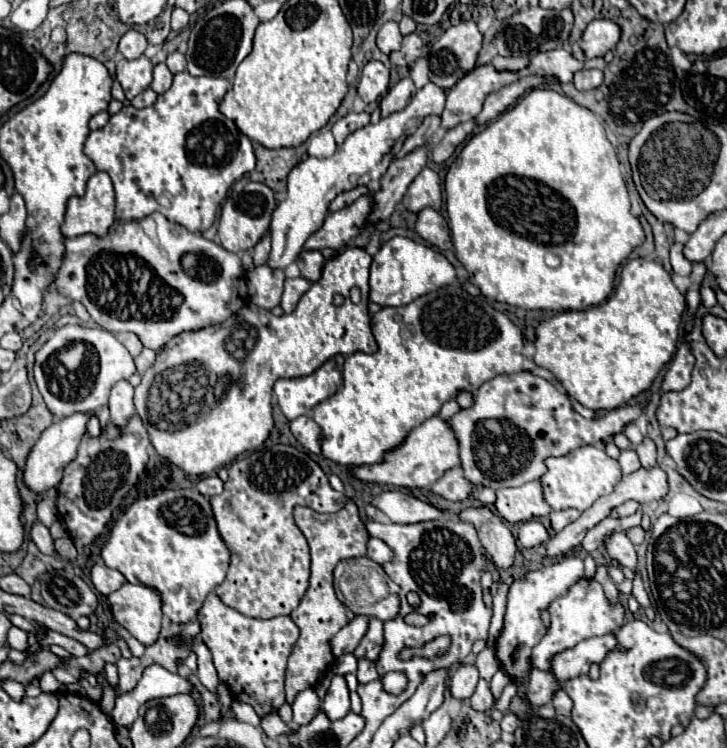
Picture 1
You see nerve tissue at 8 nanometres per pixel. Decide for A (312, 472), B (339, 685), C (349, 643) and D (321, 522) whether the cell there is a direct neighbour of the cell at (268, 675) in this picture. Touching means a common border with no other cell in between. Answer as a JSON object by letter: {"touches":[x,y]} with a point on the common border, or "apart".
{"A":{"touches":[246,615]},"B":"apart","C":"apart","D":{"touches":[290,654]}}

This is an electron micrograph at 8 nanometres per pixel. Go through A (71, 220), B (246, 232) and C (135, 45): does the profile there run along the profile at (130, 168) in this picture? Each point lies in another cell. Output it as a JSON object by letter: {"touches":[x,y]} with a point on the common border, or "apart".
{"A":{"touches":[113,190]},"B":{"touches":[226,197]},"C":"apart"}

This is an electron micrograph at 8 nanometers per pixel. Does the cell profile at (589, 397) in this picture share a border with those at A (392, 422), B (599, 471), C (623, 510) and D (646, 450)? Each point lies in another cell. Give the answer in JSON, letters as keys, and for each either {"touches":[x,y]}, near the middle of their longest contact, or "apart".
{"A":{"touches":[549,371]},"B":"apart","C":"apart","D":"apart"}

